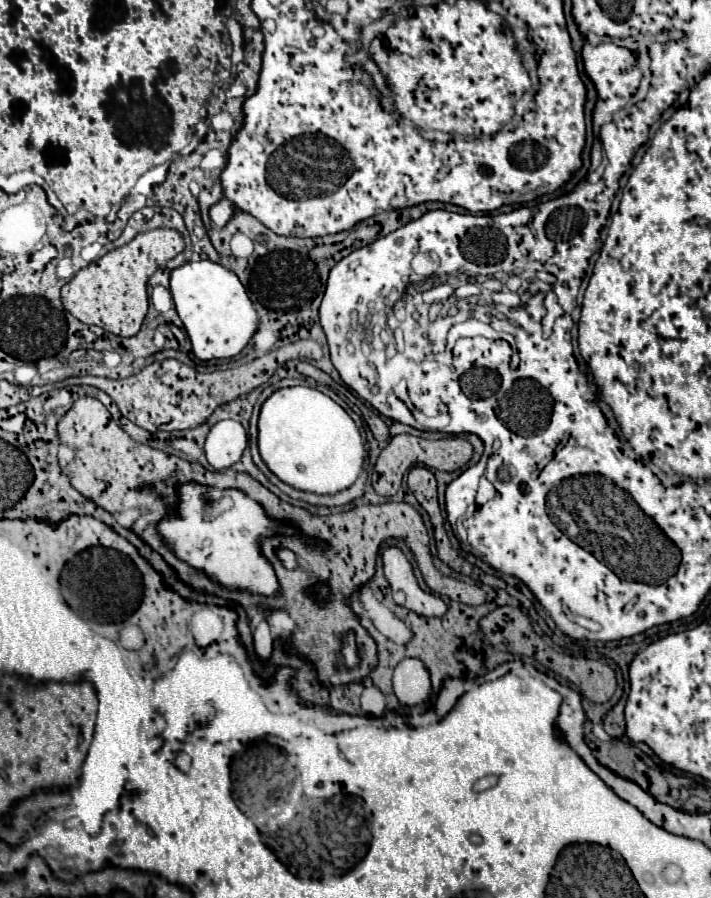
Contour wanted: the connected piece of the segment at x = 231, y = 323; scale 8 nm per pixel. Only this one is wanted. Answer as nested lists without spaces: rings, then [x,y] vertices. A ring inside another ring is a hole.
[[[211,260],[185,262],[171,272],[171,296],[199,360],[237,356],[257,330],[257,312],[239,278]]]

